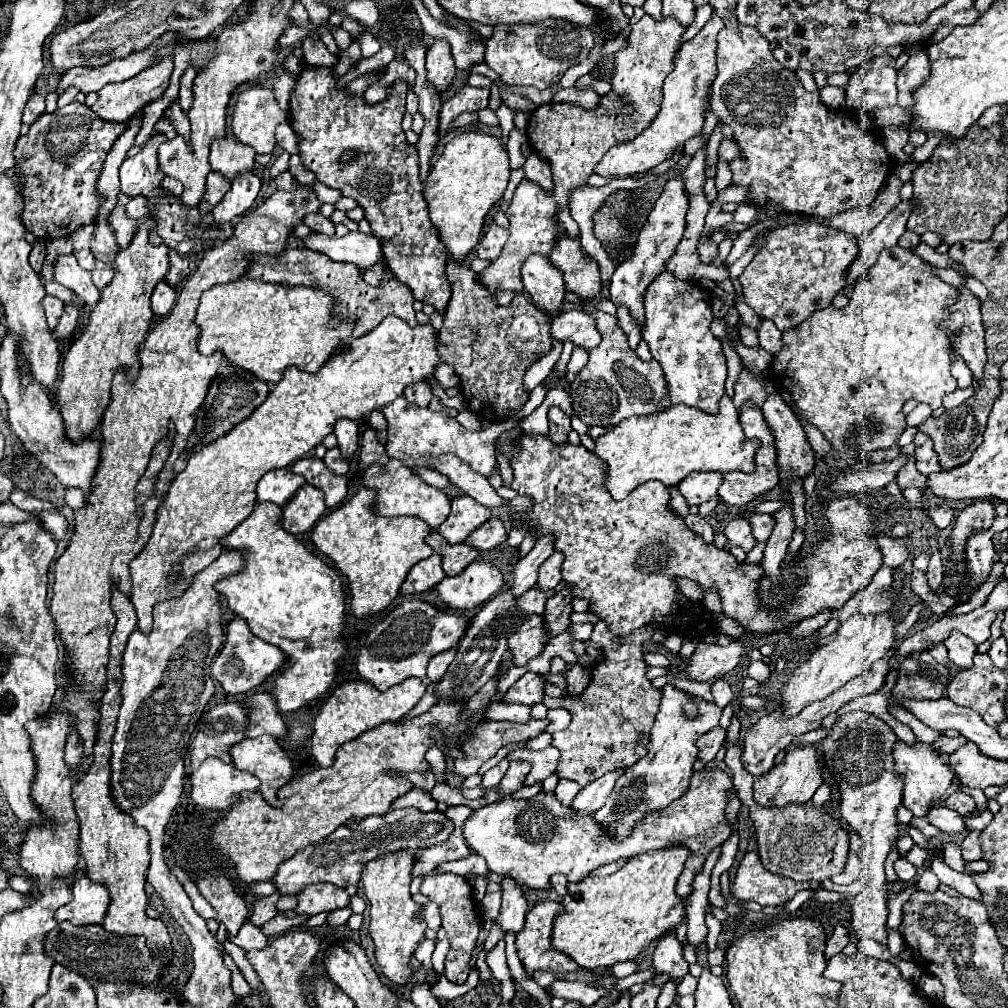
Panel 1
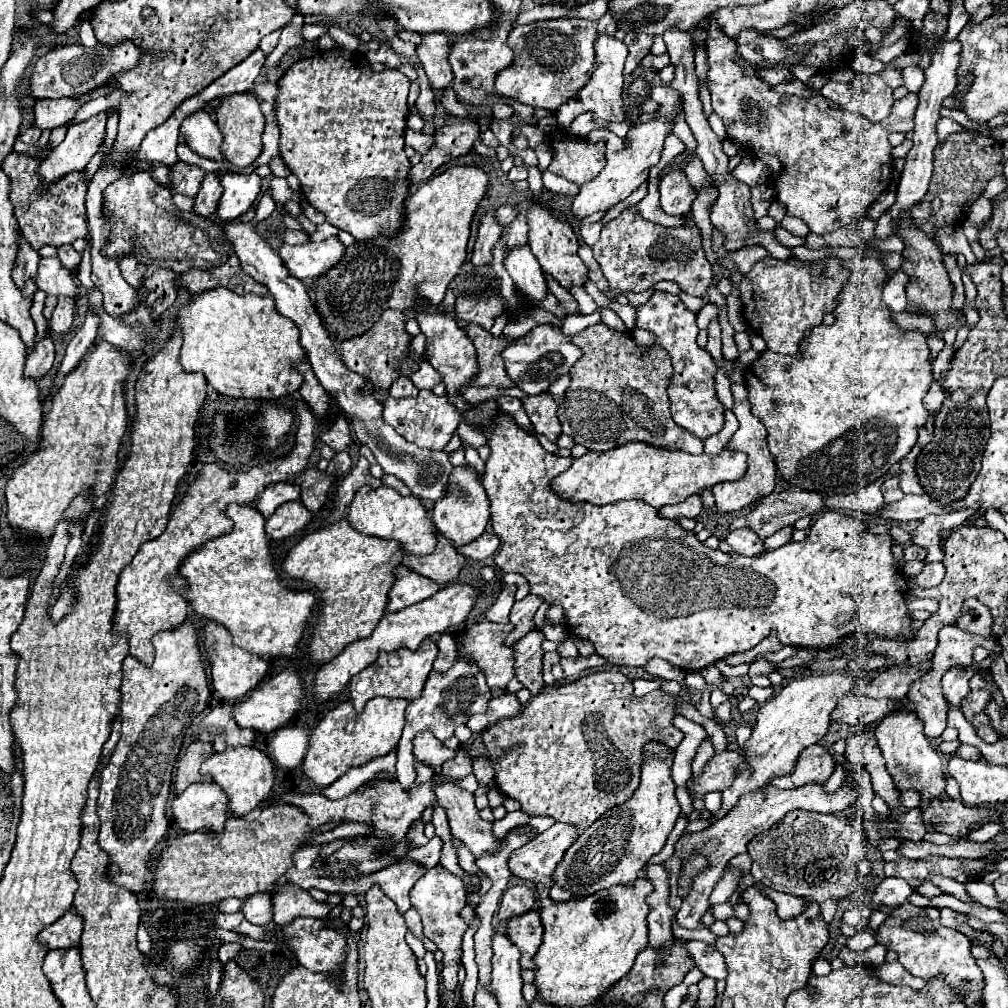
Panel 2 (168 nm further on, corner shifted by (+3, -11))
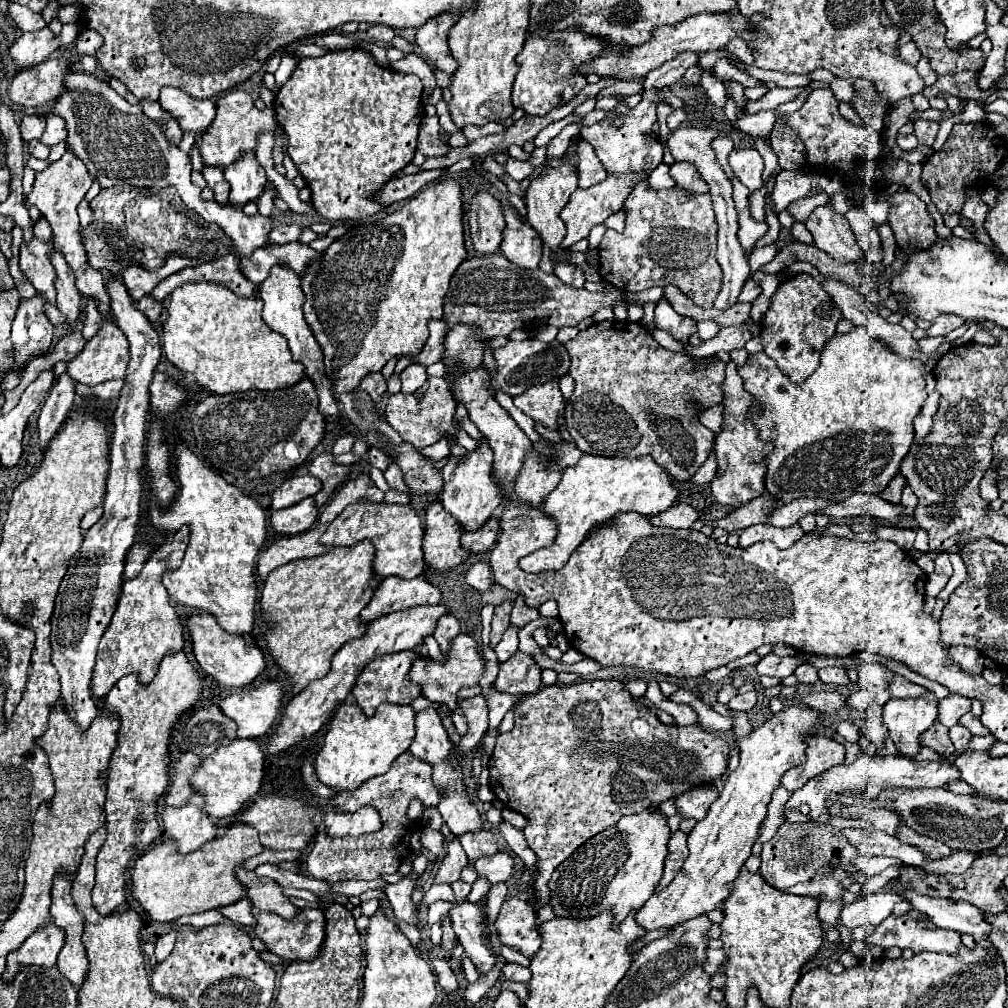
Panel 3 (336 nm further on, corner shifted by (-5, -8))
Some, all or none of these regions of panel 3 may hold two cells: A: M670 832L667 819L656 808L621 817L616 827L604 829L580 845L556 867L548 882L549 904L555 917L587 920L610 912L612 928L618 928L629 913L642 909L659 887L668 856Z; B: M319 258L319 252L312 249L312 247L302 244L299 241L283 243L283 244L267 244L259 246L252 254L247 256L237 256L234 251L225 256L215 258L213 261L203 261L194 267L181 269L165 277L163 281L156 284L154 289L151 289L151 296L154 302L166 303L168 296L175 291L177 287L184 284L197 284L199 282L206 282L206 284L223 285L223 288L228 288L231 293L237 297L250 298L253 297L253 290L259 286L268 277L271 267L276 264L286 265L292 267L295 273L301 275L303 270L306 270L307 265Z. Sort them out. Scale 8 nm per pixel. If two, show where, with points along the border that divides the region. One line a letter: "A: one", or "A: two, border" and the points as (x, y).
A: one
B: two, border (239, 256), (237, 263), (239, 270), (255, 286)

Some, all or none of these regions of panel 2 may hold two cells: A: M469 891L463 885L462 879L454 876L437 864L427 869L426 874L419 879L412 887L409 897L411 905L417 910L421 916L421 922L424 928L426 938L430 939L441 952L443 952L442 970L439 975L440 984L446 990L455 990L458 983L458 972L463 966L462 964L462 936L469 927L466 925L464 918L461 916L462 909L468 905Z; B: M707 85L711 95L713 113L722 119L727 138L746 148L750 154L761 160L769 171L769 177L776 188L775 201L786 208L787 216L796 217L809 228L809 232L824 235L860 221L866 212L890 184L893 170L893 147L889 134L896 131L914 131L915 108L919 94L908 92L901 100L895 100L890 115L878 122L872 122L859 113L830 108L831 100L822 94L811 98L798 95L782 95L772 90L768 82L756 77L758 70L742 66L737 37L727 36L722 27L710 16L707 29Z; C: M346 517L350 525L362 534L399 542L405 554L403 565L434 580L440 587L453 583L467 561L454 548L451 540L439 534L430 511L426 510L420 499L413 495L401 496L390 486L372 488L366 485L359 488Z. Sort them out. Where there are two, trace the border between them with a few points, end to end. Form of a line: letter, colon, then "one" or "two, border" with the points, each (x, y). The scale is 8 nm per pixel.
A: one
B: one
C: two, border (438, 533), (436, 535), (437, 542), (430, 553), (405, 555)

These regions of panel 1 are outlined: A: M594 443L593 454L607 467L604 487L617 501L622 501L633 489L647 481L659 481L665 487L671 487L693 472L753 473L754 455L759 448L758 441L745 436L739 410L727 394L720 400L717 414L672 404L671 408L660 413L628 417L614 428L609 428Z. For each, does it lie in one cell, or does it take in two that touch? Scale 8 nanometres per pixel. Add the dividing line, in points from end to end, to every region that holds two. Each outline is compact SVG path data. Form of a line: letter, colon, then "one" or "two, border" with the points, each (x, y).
A: one

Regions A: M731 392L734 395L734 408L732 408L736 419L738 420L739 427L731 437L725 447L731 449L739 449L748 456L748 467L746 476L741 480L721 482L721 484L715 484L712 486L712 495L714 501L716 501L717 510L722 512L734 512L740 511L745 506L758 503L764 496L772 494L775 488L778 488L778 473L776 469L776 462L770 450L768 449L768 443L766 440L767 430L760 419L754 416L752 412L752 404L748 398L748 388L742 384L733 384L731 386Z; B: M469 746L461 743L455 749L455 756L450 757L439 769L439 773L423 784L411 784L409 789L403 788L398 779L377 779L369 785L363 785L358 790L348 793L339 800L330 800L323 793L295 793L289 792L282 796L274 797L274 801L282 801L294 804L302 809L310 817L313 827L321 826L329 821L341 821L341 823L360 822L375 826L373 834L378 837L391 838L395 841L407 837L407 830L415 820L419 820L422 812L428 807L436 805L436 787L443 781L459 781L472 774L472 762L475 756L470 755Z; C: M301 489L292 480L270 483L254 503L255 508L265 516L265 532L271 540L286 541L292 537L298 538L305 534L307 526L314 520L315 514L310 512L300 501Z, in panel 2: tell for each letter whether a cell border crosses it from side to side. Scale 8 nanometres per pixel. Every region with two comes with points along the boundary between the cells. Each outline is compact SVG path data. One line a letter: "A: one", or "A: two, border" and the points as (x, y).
A: one
B: one
C: two, border (299, 500), (289, 500), (282, 503), (267, 519)

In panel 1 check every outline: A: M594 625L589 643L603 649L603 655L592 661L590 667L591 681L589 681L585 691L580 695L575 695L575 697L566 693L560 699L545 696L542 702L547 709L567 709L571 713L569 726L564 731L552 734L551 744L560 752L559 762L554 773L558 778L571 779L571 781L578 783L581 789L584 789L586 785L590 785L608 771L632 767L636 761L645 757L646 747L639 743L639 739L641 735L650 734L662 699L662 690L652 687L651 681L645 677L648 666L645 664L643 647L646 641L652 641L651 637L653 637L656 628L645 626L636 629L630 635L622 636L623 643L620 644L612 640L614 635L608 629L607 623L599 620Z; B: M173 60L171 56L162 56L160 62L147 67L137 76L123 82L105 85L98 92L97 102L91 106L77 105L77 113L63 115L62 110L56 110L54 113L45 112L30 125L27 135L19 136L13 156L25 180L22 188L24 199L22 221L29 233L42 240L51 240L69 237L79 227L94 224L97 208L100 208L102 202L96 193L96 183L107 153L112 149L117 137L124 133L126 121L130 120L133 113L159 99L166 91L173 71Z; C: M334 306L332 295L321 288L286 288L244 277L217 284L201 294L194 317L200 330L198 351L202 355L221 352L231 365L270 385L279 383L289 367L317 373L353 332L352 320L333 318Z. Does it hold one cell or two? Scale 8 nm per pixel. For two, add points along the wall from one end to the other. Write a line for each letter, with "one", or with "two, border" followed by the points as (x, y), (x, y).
A: one
B: two, border (90, 106), (89, 108), (104, 120), (125, 122)
C: one

